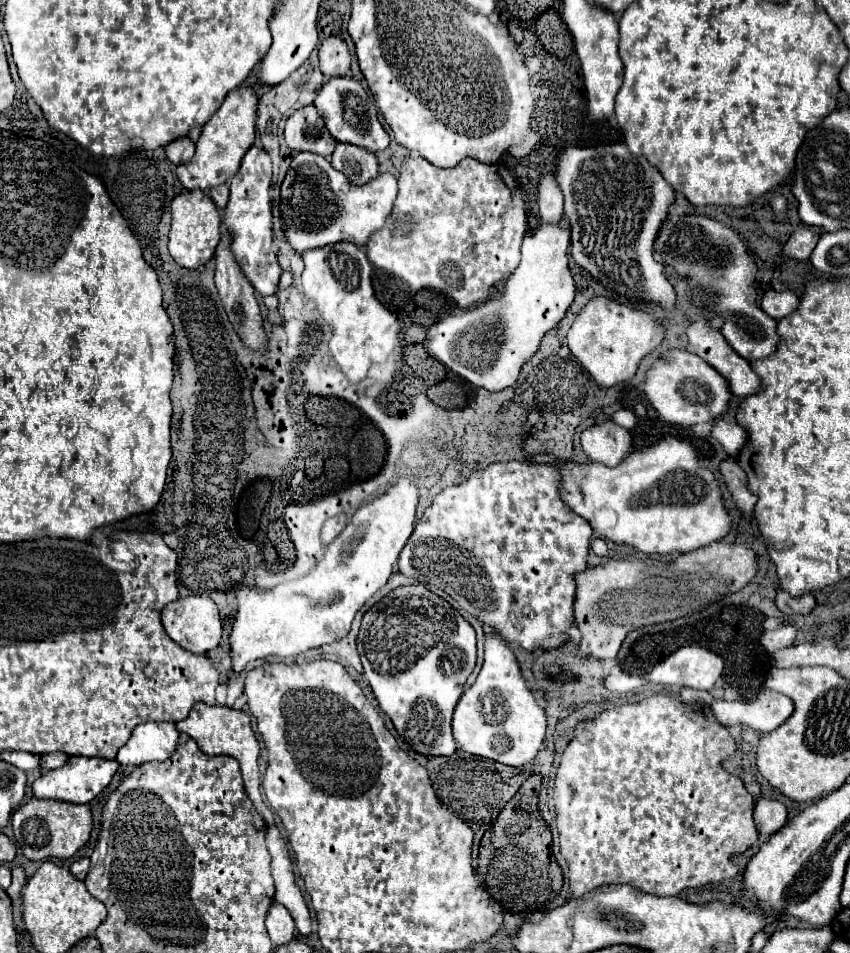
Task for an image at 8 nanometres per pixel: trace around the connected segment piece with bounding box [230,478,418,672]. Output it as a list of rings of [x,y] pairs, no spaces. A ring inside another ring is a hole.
[[[400,478],[390,486],[390,490],[374,500],[372,506],[364,506],[370,510],[370,520],[350,520],[342,534],[328,544],[326,556],[316,564],[316,568],[298,580],[284,582],[274,586],[272,590],[256,592],[254,588],[238,590],[238,614],[232,626],[230,644],[232,644],[232,670],[240,672],[250,660],[266,658],[266,656],[296,656],[310,648],[318,648],[324,644],[332,644],[344,638],[350,632],[352,620],[356,612],[388,582],[394,564],[414,530],[414,516],[418,504],[418,488],[406,478]]]

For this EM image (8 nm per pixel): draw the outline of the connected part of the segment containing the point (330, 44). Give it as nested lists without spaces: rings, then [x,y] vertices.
[[[328,36],[320,44],[320,70],[324,76],[344,76],[350,70],[348,46],[340,36]]]

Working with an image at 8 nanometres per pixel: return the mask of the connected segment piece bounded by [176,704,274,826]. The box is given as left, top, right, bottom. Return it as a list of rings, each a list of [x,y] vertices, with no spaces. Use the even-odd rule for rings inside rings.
[[[194,704],[192,706],[192,712],[176,722],[176,728],[178,732],[186,732],[190,738],[194,738],[200,746],[202,752],[214,756],[214,754],[226,754],[226,756],[234,756],[238,762],[240,762],[240,770],[242,770],[242,776],[244,776],[244,788],[246,788],[246,794],[248,798],[254,802],[258,814],[262,816],[262,820],[266,820],[268,826],[274,824],[274,818],[272,818],[272,810],[264,804],[262,800],[262,794],[260,794],[260,774],[258,774],[258,754],[260,754],[260,746],[258,746],[258,740],[252,732],[252,726],[250,726],[250,718],[244,710],[234,710],[234,708],[228,708],[228,706],[210,706],[210,704]]]

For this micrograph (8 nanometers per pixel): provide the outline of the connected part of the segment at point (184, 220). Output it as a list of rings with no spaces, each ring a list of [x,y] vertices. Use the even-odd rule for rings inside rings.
[[[188,190],[172,200],[172,228],[168,250],[172,258],[184,268],[200,268],[212,256],[220,242],[222,224],[214,200],[204,190]]]

